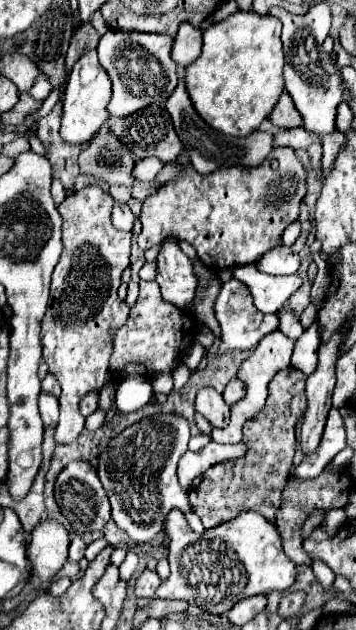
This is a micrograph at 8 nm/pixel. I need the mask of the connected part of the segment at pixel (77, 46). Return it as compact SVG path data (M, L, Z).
M82 23L74 35L72 35L72 41L70 41L70 47L68 47L68 53L65 57L66 71L69 75L76 59L88 51L88 49L94 49L98 45L98 39L100 39L100 33L90 25L90 23Z

